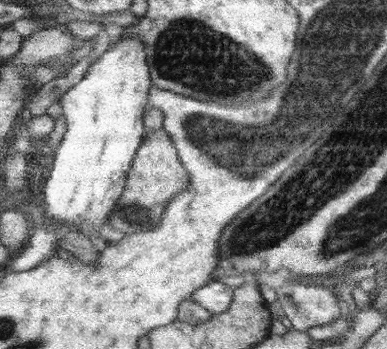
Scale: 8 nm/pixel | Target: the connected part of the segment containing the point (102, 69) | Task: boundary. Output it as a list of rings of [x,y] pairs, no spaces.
[[[132,26],[124,30],[121,35],[124,37],[120,41],[112,41],[108,49],[88,67],[80,82],[60,97],[62,116],[66,118],[66,132],[54,151],[52,170],[45,180],[44,189],[36,196],[48,217],[54,217],[54,221],[64,221],[85,235],[93,230],[99,233],[108,223],[108,217],[126,186],[126,173],[146,133],[143,116],[149,106],[149,90],[153,84],[142,39],[130,29]]]

